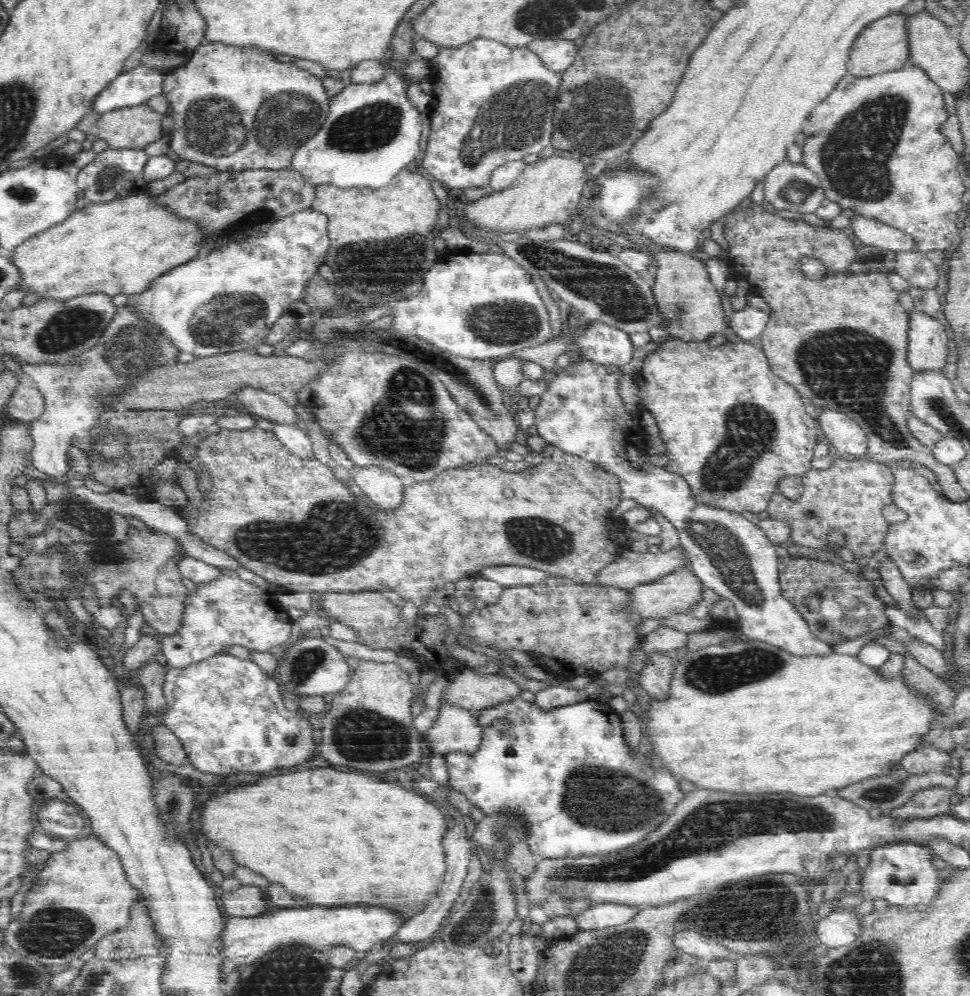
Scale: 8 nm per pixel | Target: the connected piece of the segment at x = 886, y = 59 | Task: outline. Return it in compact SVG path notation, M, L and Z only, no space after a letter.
M899 12L889 16L879 18L879 21L872 22L863 33L856 38L851 46L848 56L848 73L859 78L865 76L878 75L886 71L901 70L908 63L911 44L911 30L906 34L904 30L904 18Z

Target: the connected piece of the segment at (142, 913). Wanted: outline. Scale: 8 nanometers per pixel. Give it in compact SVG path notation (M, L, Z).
M144 902L133 903L129 923L115 933L102 937L94 946L95 959L128 960L160 955L163 944L149 920Z

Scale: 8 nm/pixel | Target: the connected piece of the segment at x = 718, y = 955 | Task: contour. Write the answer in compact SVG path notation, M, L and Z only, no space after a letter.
M680 932L674 938L674 945L679 947L682 953L692 955L707 965L716 960L729 960L730 956L728 948L700 933Z

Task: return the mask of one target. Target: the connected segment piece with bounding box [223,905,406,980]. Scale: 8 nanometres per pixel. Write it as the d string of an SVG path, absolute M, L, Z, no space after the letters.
M318 905L302 906L289 909L275 908L263 915L238 918L228 916L227 926L223 934L224 952L227 960L223 965L224 980L229 974L240 969L243 971L264 955L268 955L273 947L286 942L306 942L315 946L315 950L330 953L336 946L347 946L356 953L368 953L379 943L396 936L398 928L406 920L388 909L372 905L348 905L325 907Z

